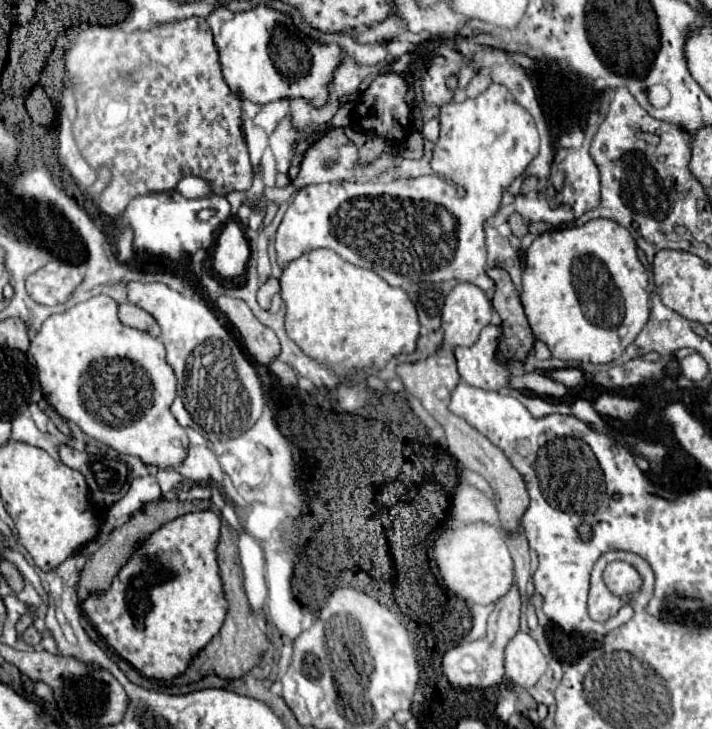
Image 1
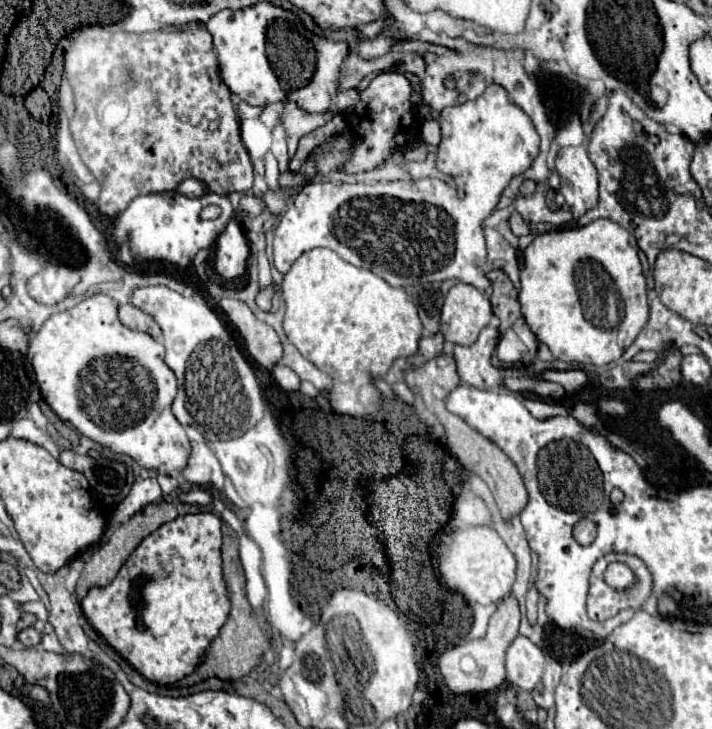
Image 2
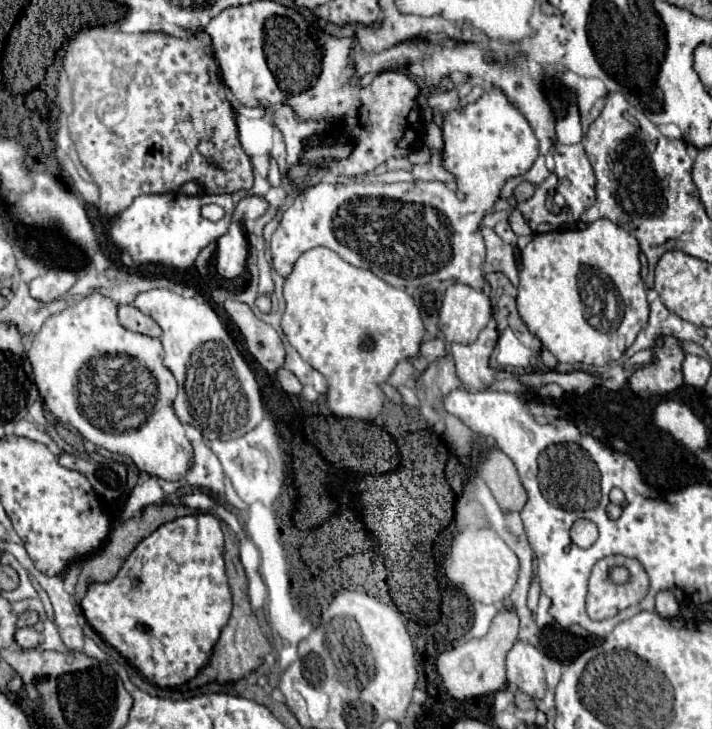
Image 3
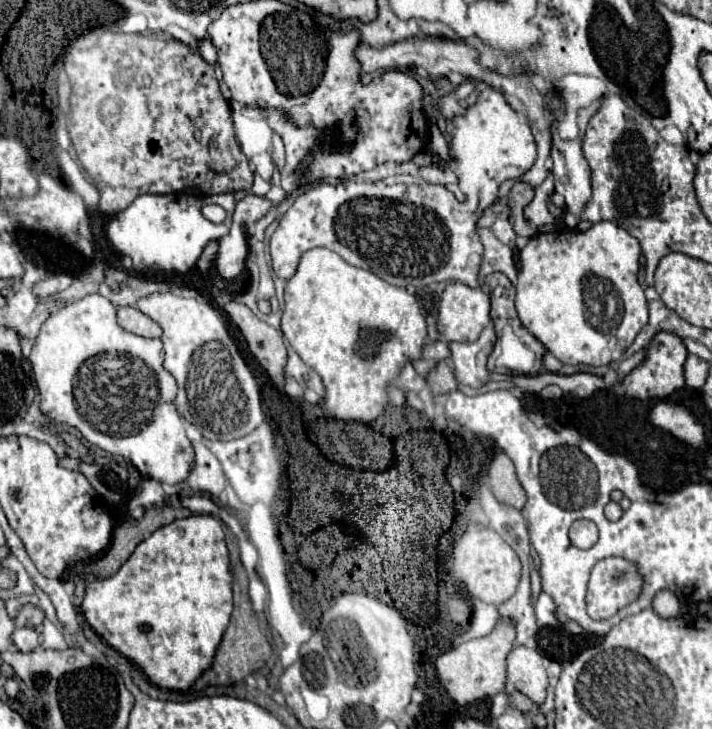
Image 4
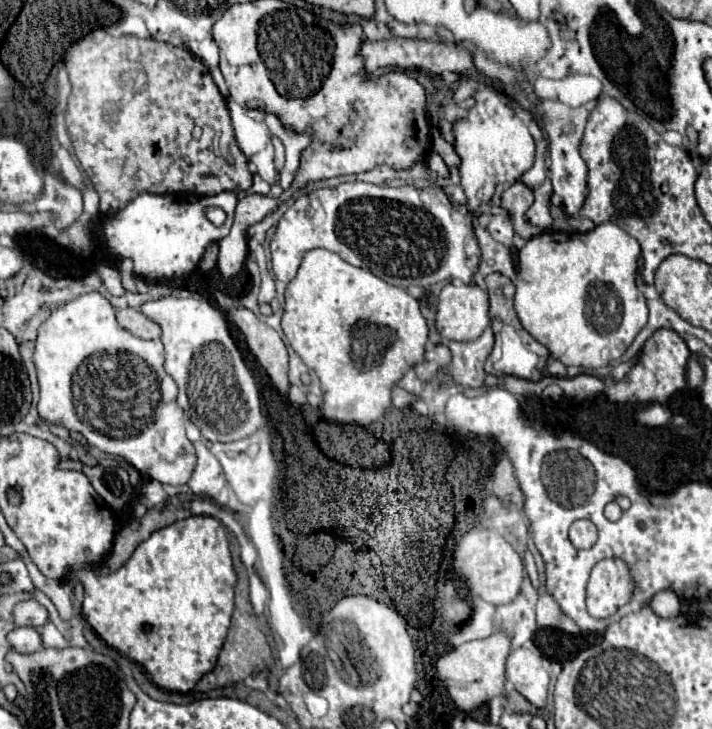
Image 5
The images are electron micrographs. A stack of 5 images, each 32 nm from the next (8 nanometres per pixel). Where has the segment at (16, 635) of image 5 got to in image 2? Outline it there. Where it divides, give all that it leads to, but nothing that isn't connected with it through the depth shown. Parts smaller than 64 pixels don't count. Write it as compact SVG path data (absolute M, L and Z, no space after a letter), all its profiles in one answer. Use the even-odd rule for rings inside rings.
M30 626L22 632L18 632L18 640L24 644L24 646L38 646L40 644L40 634Z

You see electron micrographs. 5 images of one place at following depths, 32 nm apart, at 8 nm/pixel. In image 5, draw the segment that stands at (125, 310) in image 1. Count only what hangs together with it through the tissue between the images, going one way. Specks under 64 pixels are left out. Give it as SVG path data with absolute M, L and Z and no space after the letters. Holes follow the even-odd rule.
M124 308L124 310L118 310L116 312L116 318L118 318L118 324L128 330L130 334L134 336L140 336L144 340L152 340L152 338L160 338L162 336L162 330L156 322L152 322L150 318L146 318L140 310L136 308Z

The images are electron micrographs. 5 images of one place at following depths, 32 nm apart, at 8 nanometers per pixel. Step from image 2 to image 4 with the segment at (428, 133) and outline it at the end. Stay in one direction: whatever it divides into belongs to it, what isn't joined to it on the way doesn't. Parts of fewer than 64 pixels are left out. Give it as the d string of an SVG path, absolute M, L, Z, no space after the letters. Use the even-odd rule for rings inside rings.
M432 124L430 128L428 128L428 148L432 150L432 152L436 152L442 160L448 160L448 146L446 146L446 140L444 140L444 136L442 136L442 132L438 130L438 126L436 124Z

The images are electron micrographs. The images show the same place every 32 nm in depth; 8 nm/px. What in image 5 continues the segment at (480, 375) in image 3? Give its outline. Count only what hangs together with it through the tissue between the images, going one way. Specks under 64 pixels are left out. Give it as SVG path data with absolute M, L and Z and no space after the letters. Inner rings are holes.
M486 328L482 336L472 342L448 342L452 352L450 372L456 384L466 388L484 386L484 362L490 356L490 344L494 344L492 328Z

